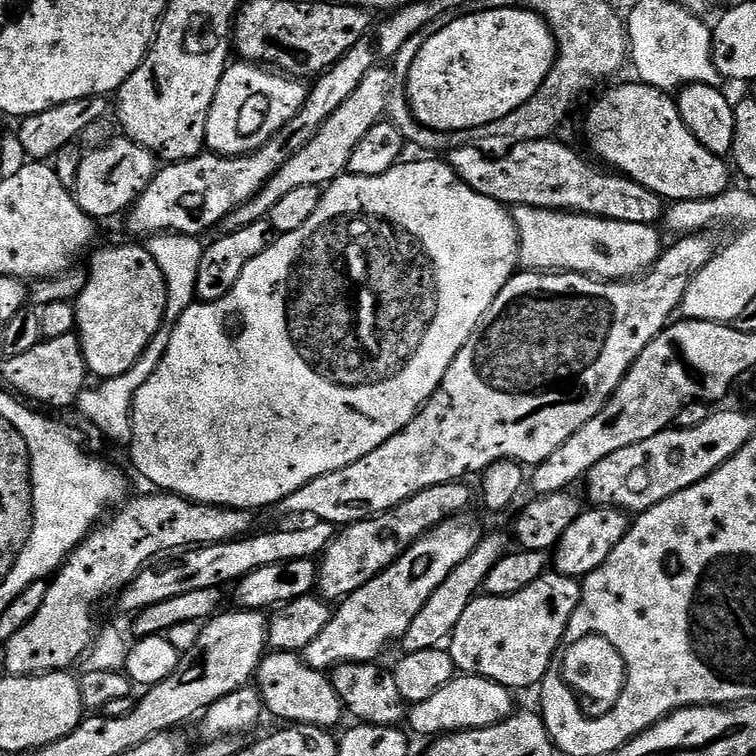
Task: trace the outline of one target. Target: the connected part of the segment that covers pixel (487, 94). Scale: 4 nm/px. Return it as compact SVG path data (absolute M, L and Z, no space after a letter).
M531 7L497 8L459 15L444 30L434 34L408 68L406 91L411 114L423 127L440 132L468 132L506 118L539 91L557 57L556 40L543 19Z

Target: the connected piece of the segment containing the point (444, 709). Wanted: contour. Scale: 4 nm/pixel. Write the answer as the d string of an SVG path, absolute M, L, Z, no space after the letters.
M457 674L450 682L446 682L446 686L442 686L442 690L426 698L426 702L411 705L406 712L406 724L407 727L412 727L418 735L432 736L431 738L494 726L512 715L514 711L512 696L513 693L509 688L498 682L490 682L486 678L477 676Z

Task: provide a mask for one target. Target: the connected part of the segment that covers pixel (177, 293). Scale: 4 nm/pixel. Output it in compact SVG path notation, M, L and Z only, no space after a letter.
M162 232L153 235L147 241L148 253L154 258L154 262L158 262L158 270L162 270L166 282L168 301L164 311L164 322L160 325L158 334L154 334L154 338L148 349L142 354L142 358L138 358L138 362L134 362L134 366L130 366L130 370L126 370L126 374L118 374L109 380L100 380L97 388L85 387L80 394L78 409L80 408L81 414L106 439L113 440L116 444L131 445L134 398L138 394L138 390L142 390L146 378L150 378L150 374L154 374L154 370L158 370L158 362L162 362L162 354L166 354L166 346L170 346L170 334L174 330L178 318L182 318L184 311L196 300L198 266L202 266L202 254L205 250L205 245L200 243L201 241L197 237L179 236L177 232Z

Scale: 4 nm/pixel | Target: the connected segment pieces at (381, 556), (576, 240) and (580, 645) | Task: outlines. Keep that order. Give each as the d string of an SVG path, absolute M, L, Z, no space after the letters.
M453 482L427 488L399 504L393 511L382 512L378 516L370 516L367 520L358 520L354 524L341 527L336 533L336 539L322 553L318 564L319 595L328 602L343 600L345 596L366 586L366 582L385 572L406 549L411 548L431 528L451 520L454 516L467 513L472 496L474 500L474 492L466 485L464 482Z
M517 204L511 209L512 220L516 223L516 233L520 239L520 262L521 269L530 272L577 272L583 276L594 276L597 280L631 280L645 272L656 263L662 251L660 244L660 228L650 224L639 224L638 222L614 222L603 220L601 216L581 216L575 212L557 212L551 208L535 208L525 204Z
M600 630L586 632L574 642L560 644L548 673L556 676L558 680L566 680L566 690L574 693L574 712L582 714L584 702L588 698L588 702L592 704L592 708L588 706L588 710L598 714L608 710L618 696L620 684L622 684L622 662L618 656L620 656L620 650Z

